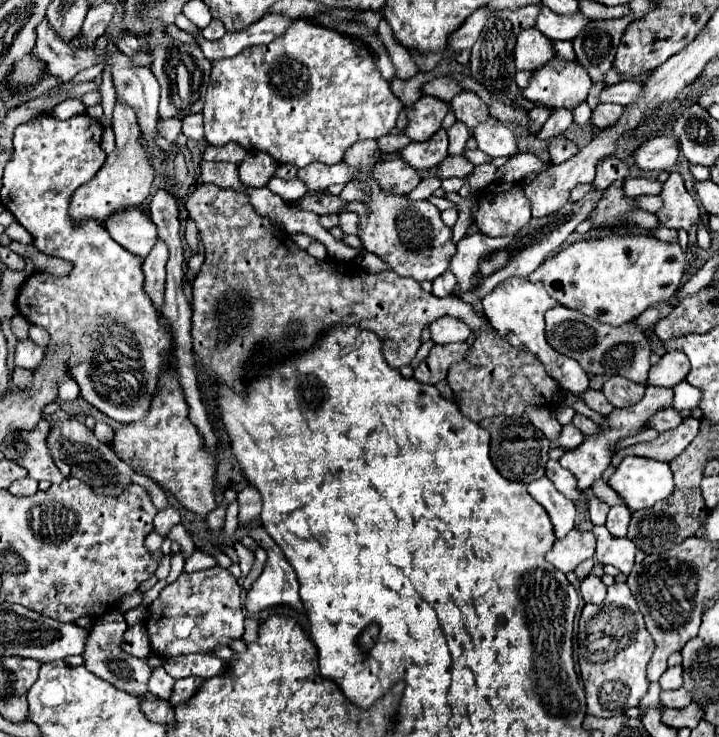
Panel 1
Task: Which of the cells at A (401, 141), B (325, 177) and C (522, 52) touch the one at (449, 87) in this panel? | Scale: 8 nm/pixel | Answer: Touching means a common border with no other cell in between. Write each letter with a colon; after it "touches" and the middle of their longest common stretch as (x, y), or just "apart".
A: apart
B: apart
C: apart

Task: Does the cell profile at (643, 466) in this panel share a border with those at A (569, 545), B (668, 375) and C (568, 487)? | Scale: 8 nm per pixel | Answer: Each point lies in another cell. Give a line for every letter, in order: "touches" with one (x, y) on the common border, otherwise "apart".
A: apart
B: apart
C: apart

